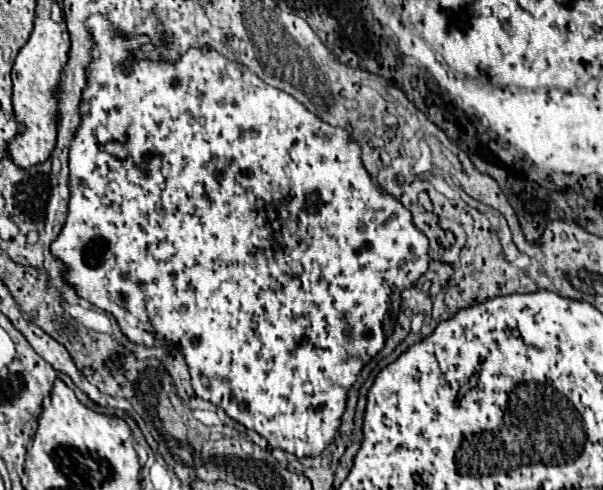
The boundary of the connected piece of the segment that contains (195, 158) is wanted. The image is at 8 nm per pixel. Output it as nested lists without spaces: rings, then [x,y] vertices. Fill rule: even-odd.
[[[90,16],[86,26],[96,40],[98,58],[94,58],[88,68],[88,88],[82,94],[80,104],[82,124],[70,144],[68,218],[60,236],[52,242],[52,254],[70,268],[66,280],[76,288],[78,296],[98,308],[104,304],[102,310],[110,312],[118,320],[122,332],[132,342],[160,346],[166,340],[168,344],[178,346],[190,368],[196,396],[224,408],[232,420],[256,430],[272,448],[282,448],[298,458],[318,456],[334,440],[340,416],[344,414],[348,388],[354,384],[362,366],[382,350],[388,334],[394,330],[390,304],[392,312],[396,312],[400,306],[400,290],[410,288],[426,272],[428,238],[412,224],[410,212],[398,200],[378,192],[374,180],[362,166],[360,146],[350,140],[350,128],[334,128],[318,120],[290,94],[268,86],[254,72],[230,62],[218,52],[190,48],[178,64],[134,60],[132,68],[126,72],[120,66],[128,58],[128,50],[148,43],[148,36],[142,35],[134,40],[118,38],[104,16]],[[108,144],[122,146],[126,158],[118,158],[118,154],[108,152]],[[258,200],[264,202],[262,210],[256,206]],[[274,230],[282,234],[282,244],[274,236]]]

